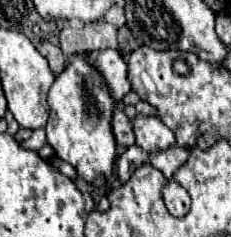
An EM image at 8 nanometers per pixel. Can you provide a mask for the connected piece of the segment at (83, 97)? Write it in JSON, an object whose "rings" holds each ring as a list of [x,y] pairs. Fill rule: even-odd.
{"rings":[[[83,51],[71,57],[63,73],[55,77],[55,83],[49,89],[49,107],[51,115],[47,121],[47,141],[55,149],[57,157],[71,163],[79,177],[91,185],[105,185],[113,173],[113,163],[117,155],[115,135],[111,133],[111,113],[117,107],[117,101],[111,95],[111,89],[99,77],[99,71],[93,67],[91,51]]]}

